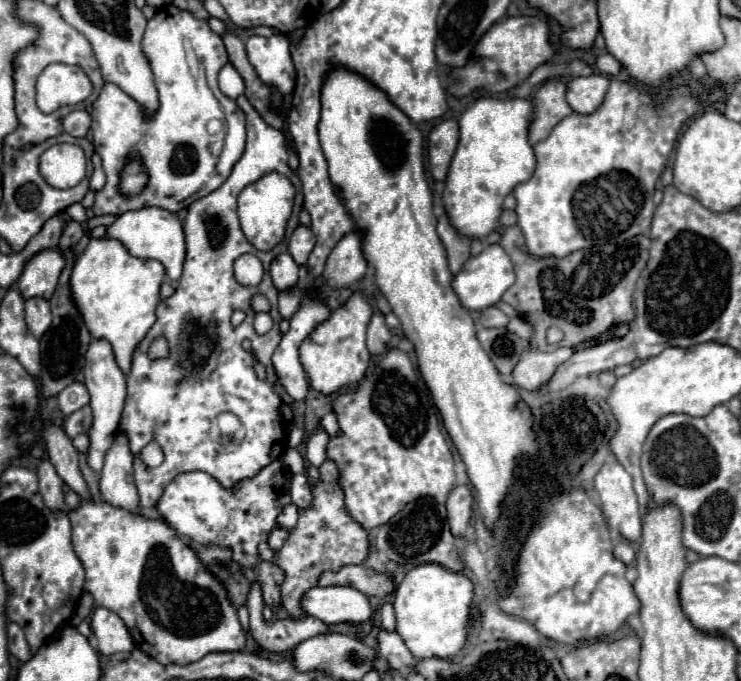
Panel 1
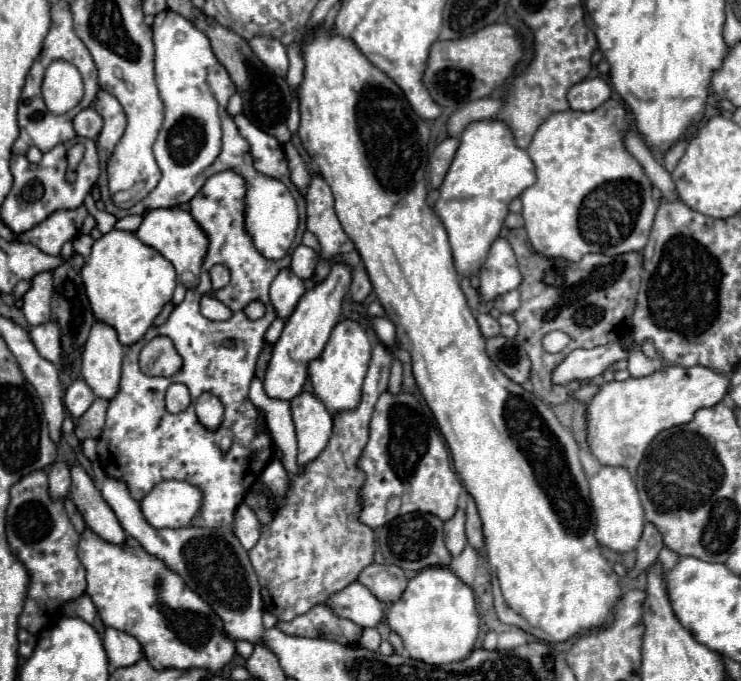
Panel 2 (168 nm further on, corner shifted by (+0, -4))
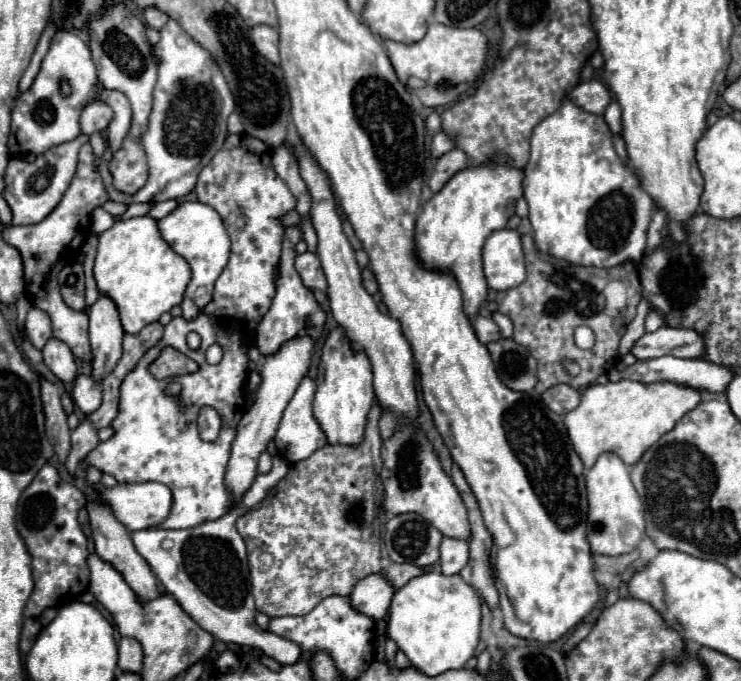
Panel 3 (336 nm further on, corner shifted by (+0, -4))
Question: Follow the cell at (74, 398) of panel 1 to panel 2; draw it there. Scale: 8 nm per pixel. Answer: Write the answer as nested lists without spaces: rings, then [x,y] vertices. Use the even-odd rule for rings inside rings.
[[[75,380],[75,382],[67,388],[65,398],[63,398],[65,408],[71,412],[73,418],[79,418],[79,416],[93,404],[93,400],[95,400],[95,394],[93,394],[93,390],[87,386],[85,380]]]

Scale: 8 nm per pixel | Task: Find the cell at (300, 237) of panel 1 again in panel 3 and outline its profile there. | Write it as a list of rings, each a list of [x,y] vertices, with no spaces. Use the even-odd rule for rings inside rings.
[[[313,252],[299,254],[295,258],[295,268],[307,288],[321,290],[321,292],[327,290],[327,280],[325,280],[325,274],[323,274],[323,268],[321,268],[317,254],[313,254]]]

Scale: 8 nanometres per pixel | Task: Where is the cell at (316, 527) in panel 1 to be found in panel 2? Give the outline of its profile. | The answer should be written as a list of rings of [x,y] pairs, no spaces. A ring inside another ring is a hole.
[[[381,344],[373,348],[361,404],[355,410],[333,416],[333,436],[327,448],[289,482],[285,504],[273,514],[269,524],[261,526],[259,542],[249,550],[251,564],[259,576],[263,606],[277,620],[293,620],[315,604],[325,604],[333,592],[355,582],[359,572],[373,562],[375,534],[359,522],[363,508],[359,492],[365,474],[357,468],[357,460],[369,440],[369,420],[377,398],[387,390],[391,360],[391,354]]]

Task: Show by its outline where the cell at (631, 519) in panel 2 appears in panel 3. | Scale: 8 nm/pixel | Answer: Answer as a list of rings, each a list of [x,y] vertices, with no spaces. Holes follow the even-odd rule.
[[[601,454],[595,466],[587,470],[587,496],[587,540],[591,544],[591,550],[605,556],[621,556],[633,552],[637,544],[645,538],[645,504],[631,484],[629,466],[617,454]]]

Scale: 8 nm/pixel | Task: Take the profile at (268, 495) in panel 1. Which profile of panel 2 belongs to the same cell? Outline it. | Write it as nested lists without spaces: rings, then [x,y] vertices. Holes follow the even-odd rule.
[[[163,480],[159,482],[141,502],[141,514],[153,528],[183,528],[191,526],[193,516],[199,512],[201,506],[201,492],[199,488],[193,488],[191,484],[185,484],[181,480]]]

